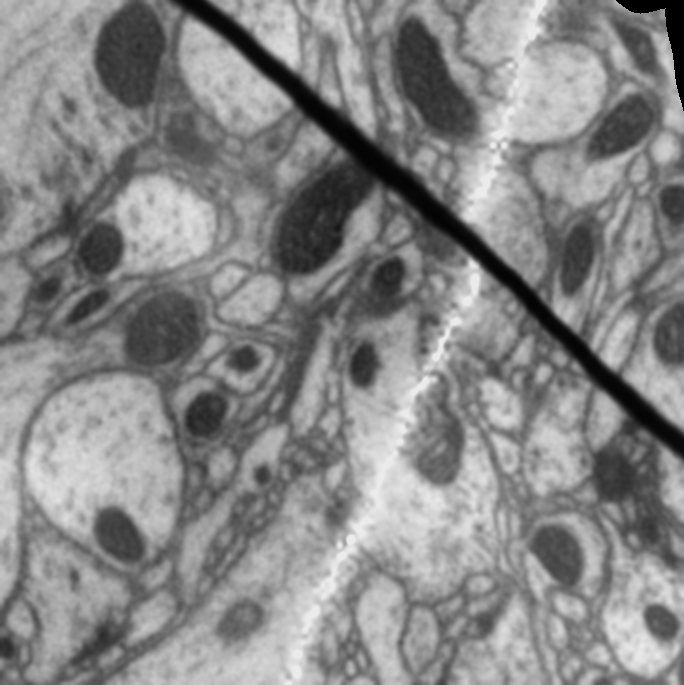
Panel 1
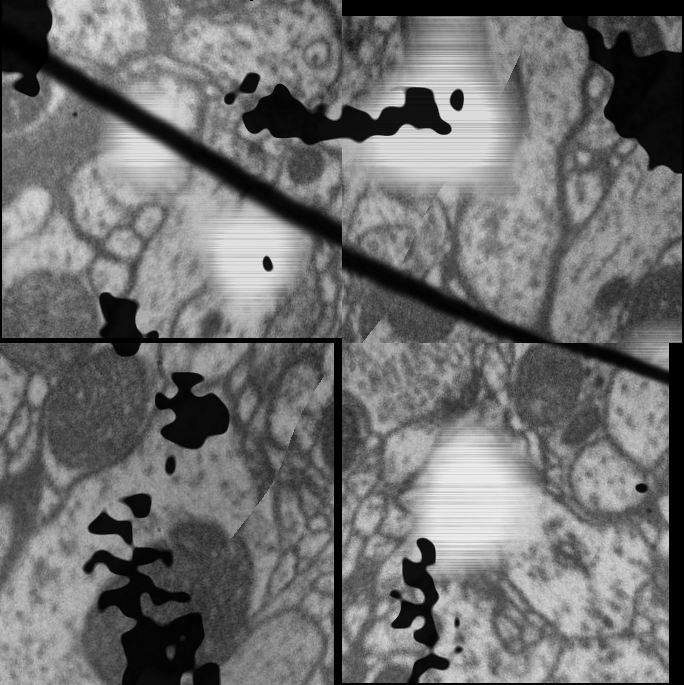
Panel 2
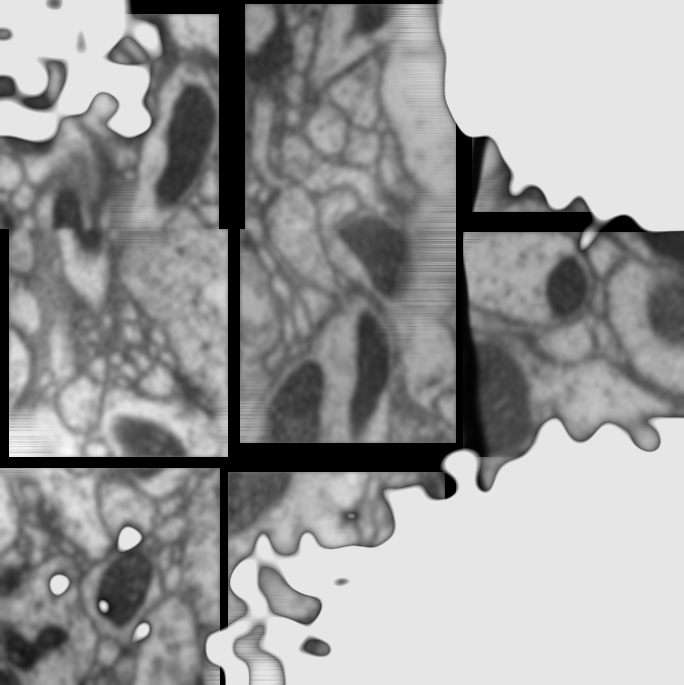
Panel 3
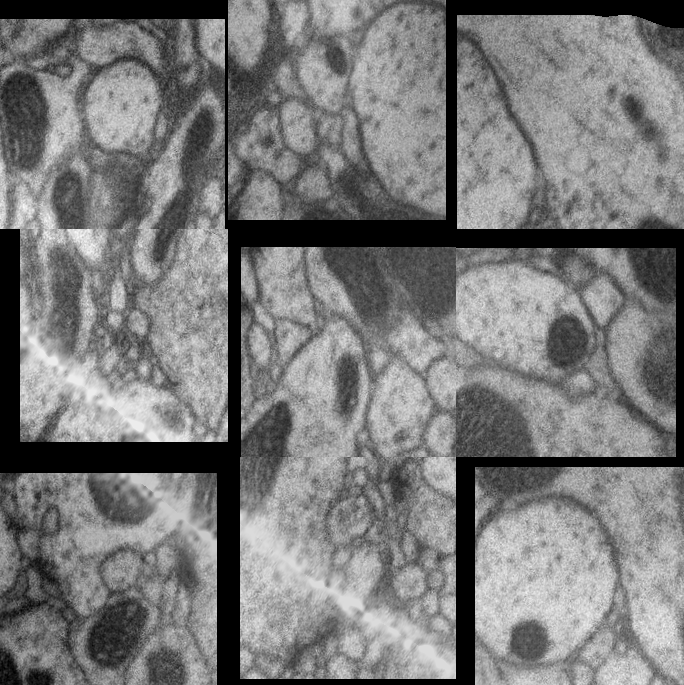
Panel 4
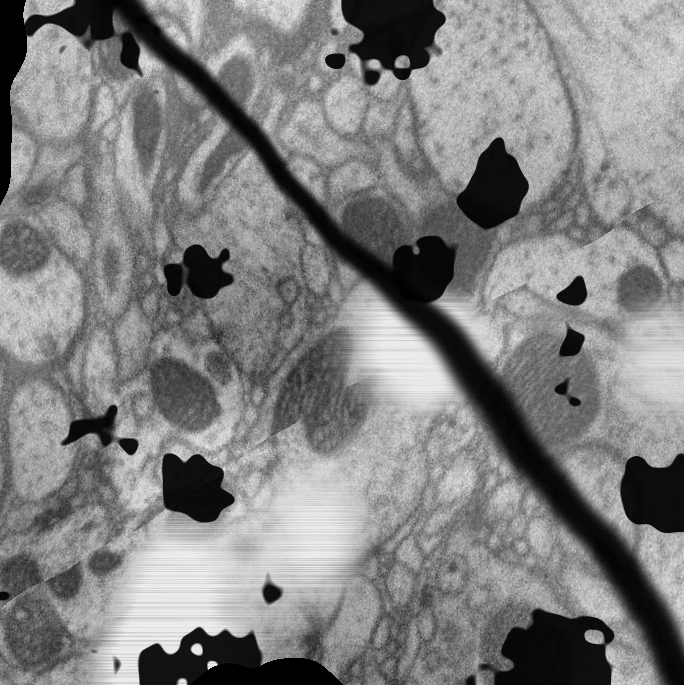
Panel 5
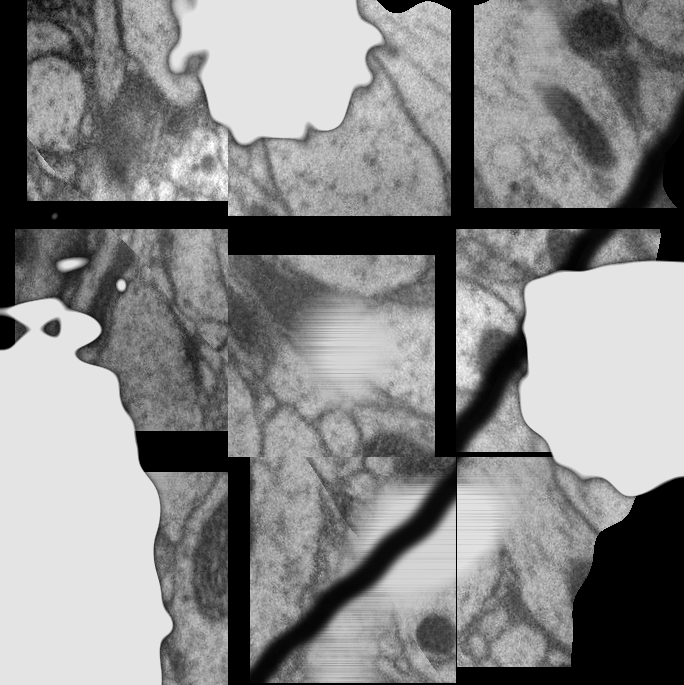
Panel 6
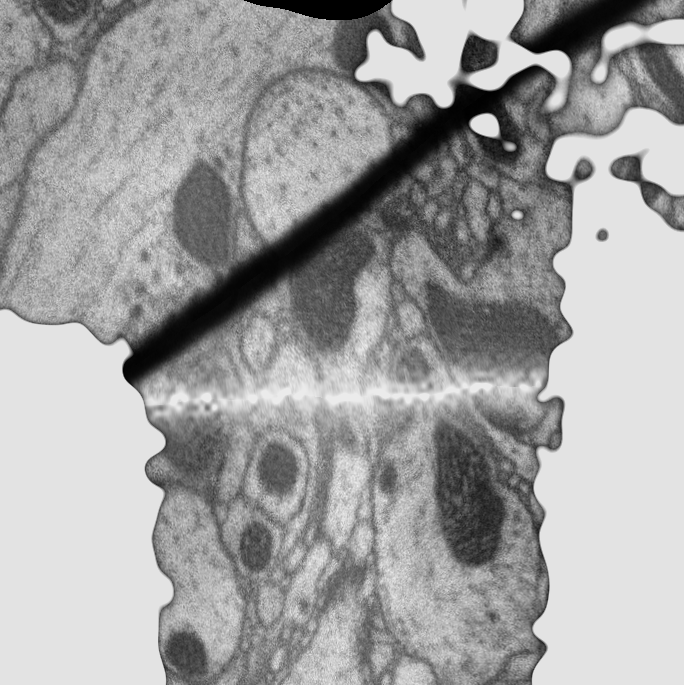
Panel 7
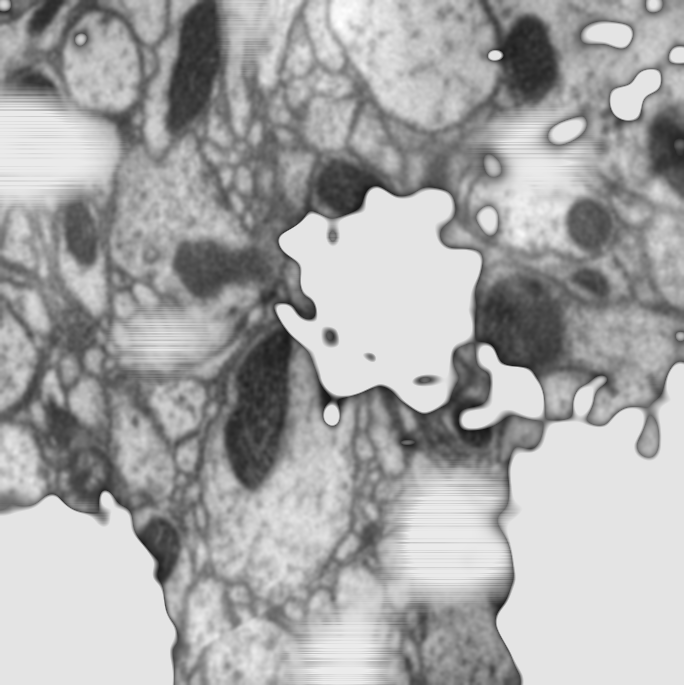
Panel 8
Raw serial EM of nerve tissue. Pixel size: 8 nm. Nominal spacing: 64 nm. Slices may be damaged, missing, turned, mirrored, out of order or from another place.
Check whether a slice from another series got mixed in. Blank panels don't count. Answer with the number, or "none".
2

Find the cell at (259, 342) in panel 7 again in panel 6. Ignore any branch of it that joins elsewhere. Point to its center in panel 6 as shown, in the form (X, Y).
(340, 436)

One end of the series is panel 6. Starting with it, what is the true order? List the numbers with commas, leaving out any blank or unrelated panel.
6, 4, 5, 3, 8, 1, 7

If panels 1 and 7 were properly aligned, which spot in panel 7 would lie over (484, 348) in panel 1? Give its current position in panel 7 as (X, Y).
(516, 419)

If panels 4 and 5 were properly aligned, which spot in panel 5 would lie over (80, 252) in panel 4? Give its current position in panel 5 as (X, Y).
(127, 184)

